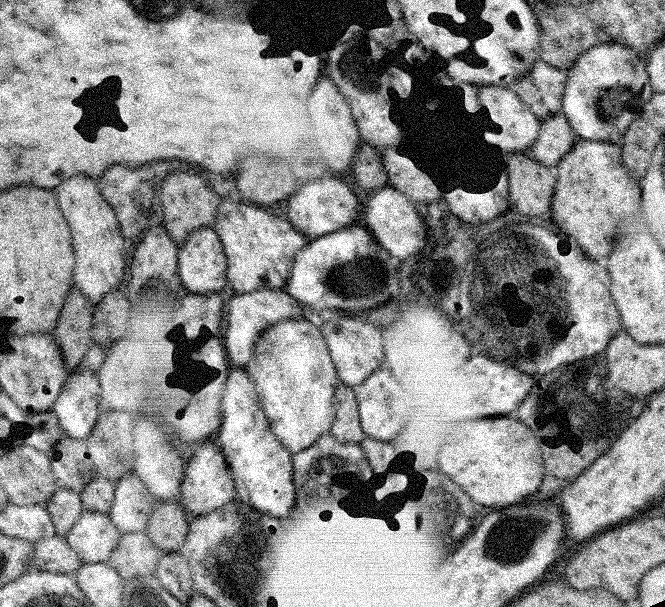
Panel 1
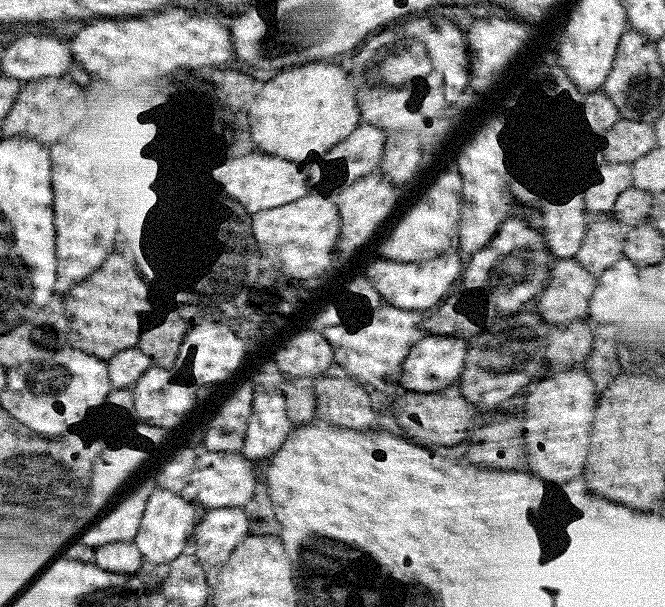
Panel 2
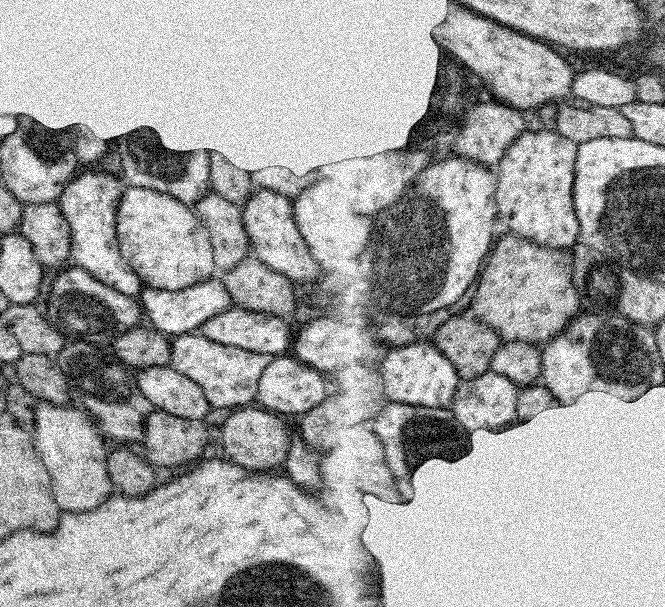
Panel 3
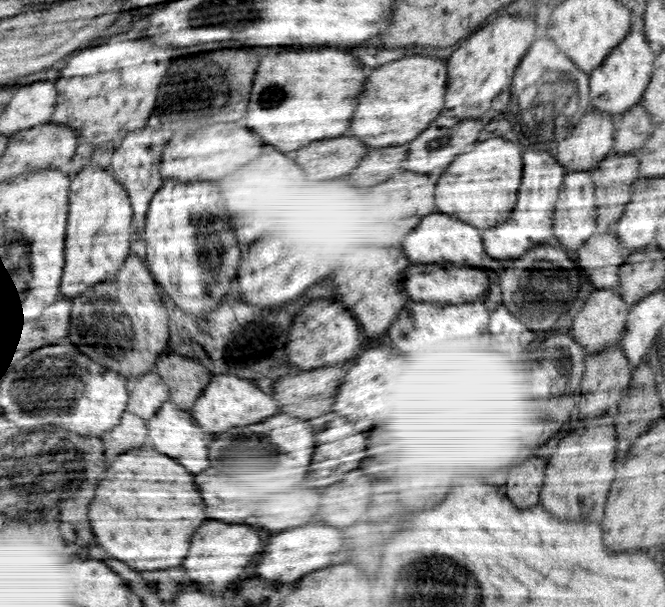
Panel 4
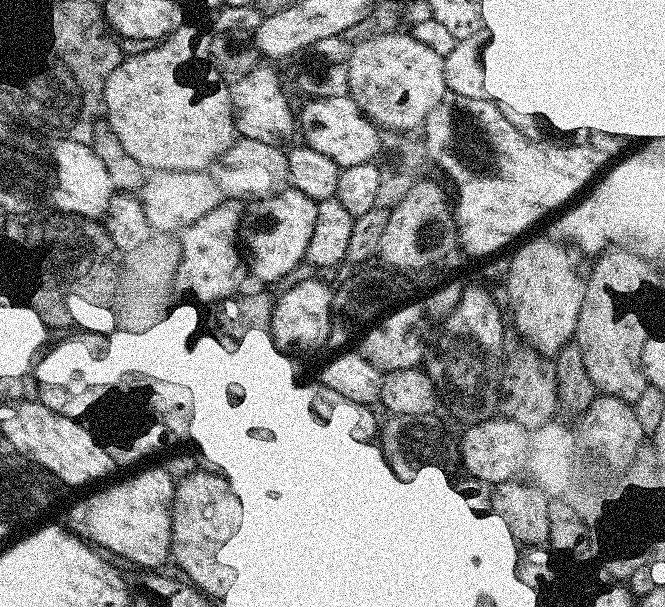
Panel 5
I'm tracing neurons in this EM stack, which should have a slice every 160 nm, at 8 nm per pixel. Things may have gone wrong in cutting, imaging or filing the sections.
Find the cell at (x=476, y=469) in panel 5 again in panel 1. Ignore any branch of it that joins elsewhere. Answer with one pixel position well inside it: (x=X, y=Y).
(x=121, y=378)

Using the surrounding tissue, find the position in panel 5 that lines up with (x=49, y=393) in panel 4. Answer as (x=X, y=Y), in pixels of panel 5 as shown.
(x=22, y=169)

